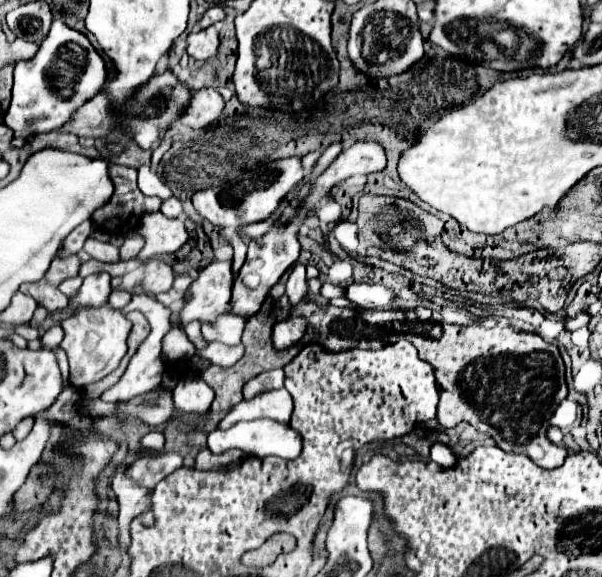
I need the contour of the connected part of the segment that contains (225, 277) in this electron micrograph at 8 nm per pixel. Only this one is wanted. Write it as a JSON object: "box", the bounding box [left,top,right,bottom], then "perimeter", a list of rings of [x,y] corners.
{"box":[178,262,232,324],"perimeter":[[[212,262],[210,266],[202,268],[188,290],[190,300],[186,300],[178,312],[180,324],[188,324],[196,318],[211,319],[214,322],[218,316],[227,313],[232,280],[230,262]]]}

